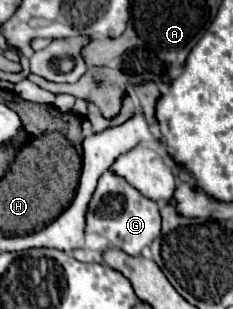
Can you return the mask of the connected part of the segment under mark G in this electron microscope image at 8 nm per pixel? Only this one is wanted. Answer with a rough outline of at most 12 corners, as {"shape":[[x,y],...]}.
{"shape":[[109,171],[87,207],[85,233],[127,255],[159,235],[155,201]]}

